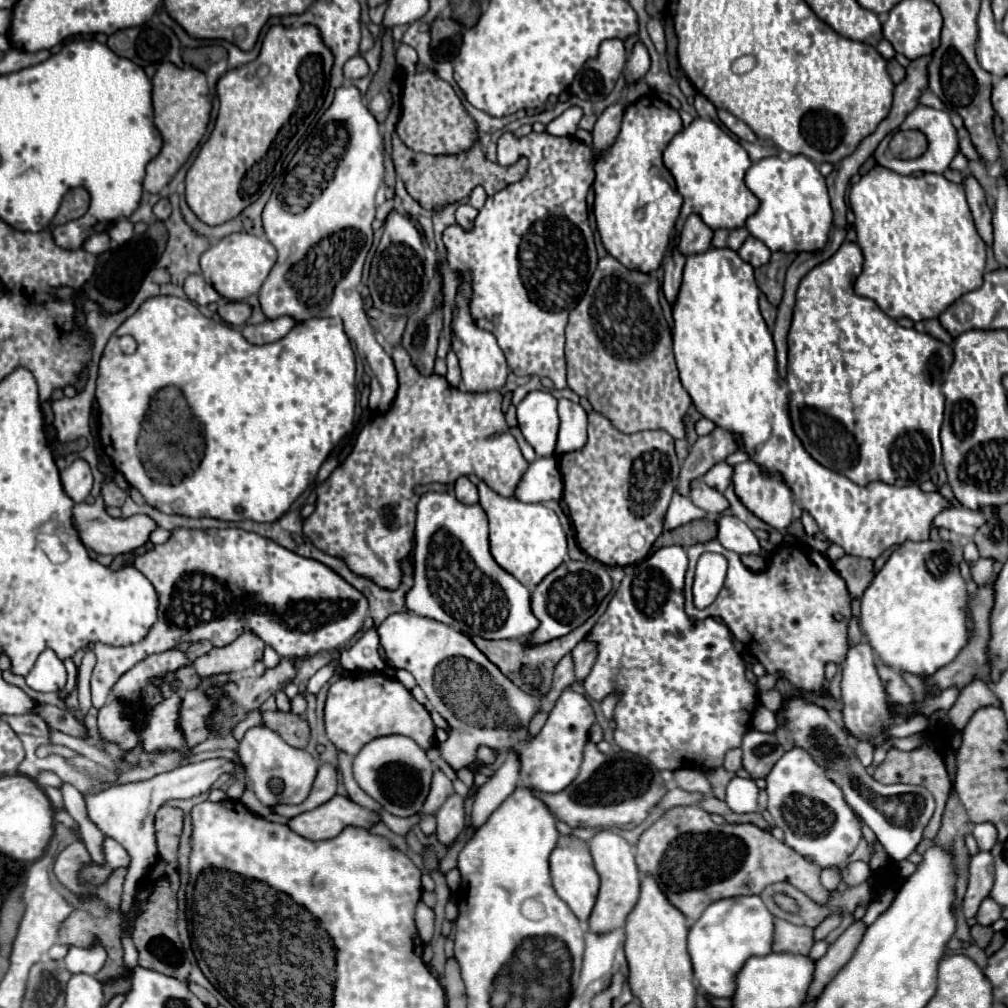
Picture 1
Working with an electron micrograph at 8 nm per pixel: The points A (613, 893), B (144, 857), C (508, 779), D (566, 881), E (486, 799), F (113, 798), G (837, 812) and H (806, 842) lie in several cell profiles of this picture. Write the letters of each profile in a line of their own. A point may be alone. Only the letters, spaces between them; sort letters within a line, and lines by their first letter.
A
B F
C E
D
G H

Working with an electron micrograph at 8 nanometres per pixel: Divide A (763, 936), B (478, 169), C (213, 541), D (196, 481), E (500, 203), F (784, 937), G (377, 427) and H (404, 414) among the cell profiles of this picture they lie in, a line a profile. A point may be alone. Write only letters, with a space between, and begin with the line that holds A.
A
B
C
D
E
F
G H

